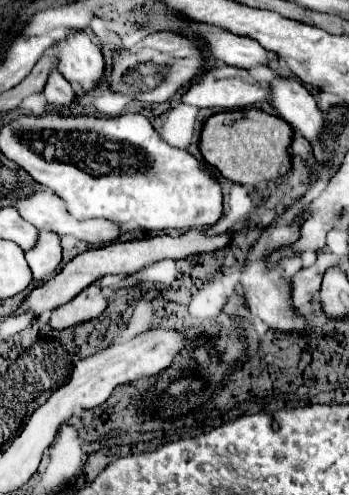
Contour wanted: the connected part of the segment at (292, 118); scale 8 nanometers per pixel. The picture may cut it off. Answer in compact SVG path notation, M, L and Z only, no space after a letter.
M277 77L269 85L271 85L269 103L275 107L277 115L289 125L293 125L293 129L299 131L313 145L317 161L329 161L331 157L321 149L323 117L313 95L299 81L293 79Z

